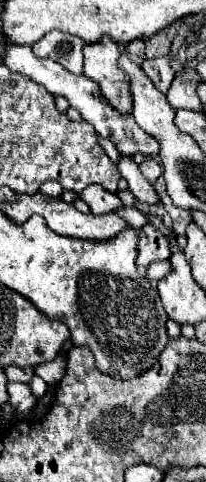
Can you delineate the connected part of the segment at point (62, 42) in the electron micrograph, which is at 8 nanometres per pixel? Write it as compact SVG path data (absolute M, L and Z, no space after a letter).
M53 30L33 44L33 54L37 58L57 60L73 74L83 74L83 46L85 40L81 40L79 36Z

